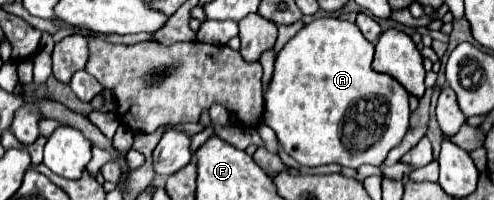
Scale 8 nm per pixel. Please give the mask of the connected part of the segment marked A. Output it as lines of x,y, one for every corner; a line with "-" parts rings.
324,16
306,24
290,38
274,60
274,72
264,92
264,122
276,132
284,152
300,166
324,166
338,162
348,168
362,164
380,166
388,152
398,146
408,132
408,92
384,72
372,68
374,44
364,40
364,34
354,22

